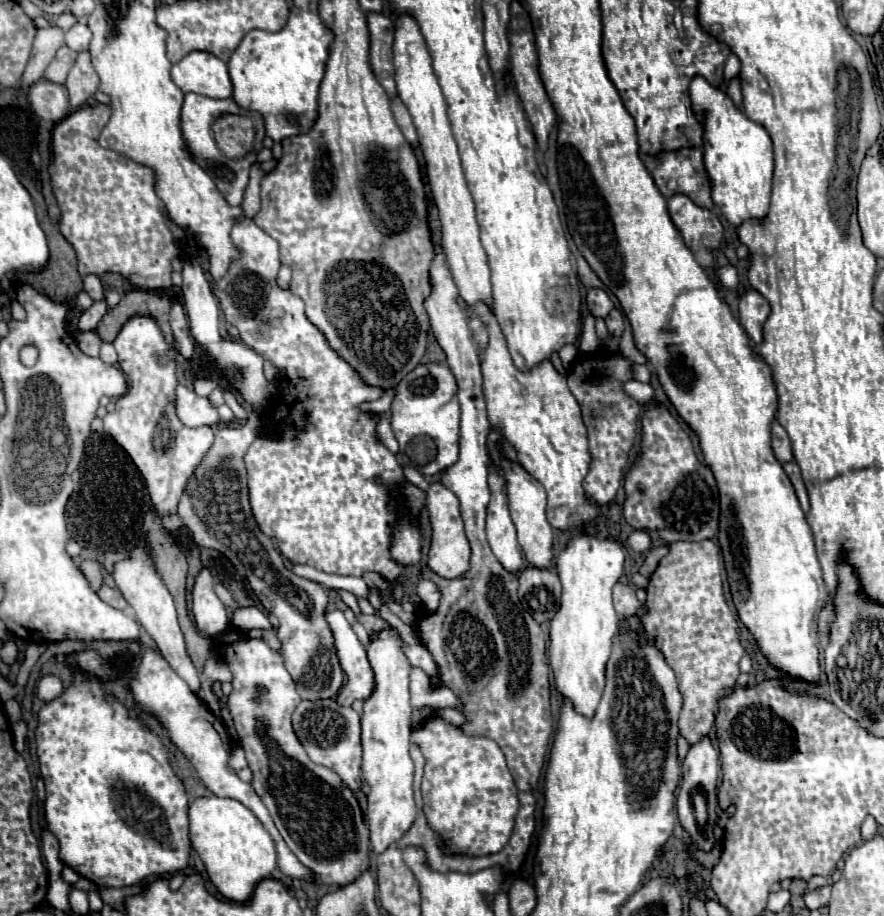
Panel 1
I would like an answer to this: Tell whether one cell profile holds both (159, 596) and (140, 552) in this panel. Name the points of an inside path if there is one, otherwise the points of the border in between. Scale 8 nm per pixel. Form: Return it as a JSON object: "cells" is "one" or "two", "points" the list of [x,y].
{"cells":"one","points":[[146,575]]}

